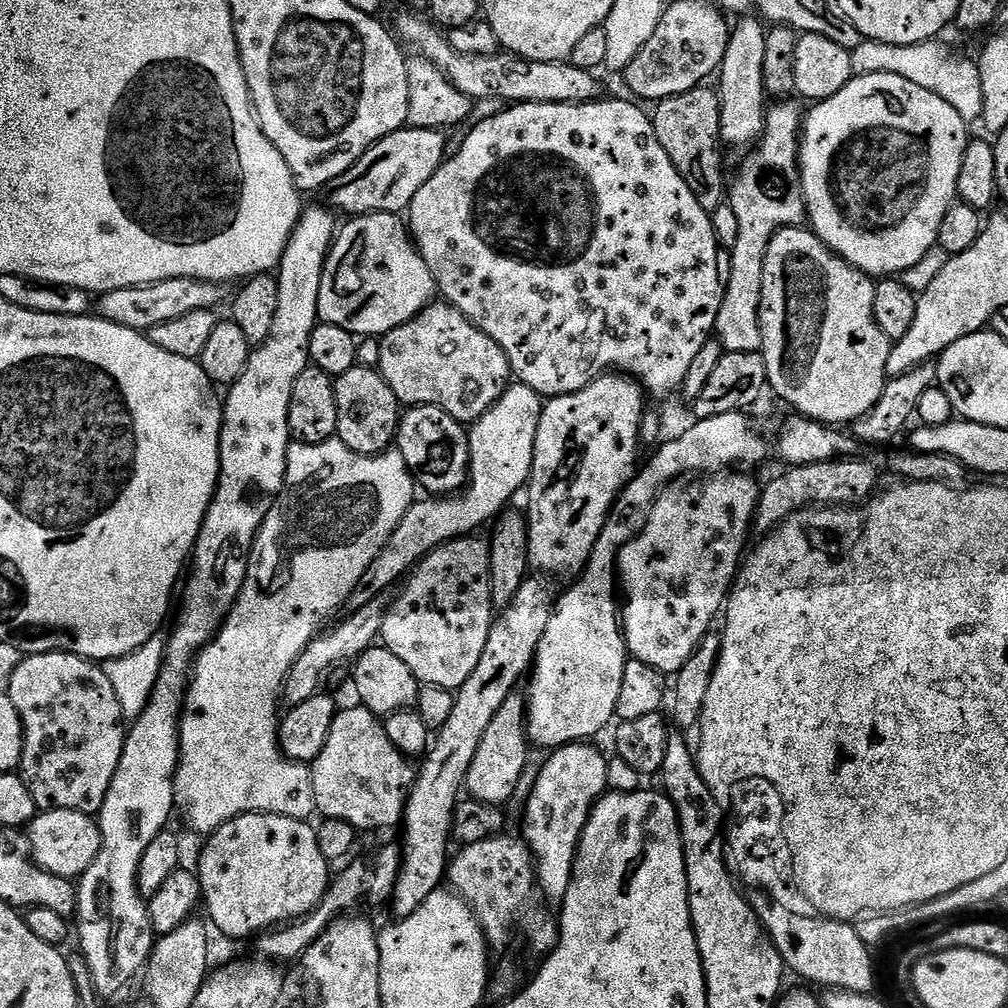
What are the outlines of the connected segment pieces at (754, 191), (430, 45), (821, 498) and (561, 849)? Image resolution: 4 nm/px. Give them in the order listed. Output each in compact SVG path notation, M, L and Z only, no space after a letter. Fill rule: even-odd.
M776 102L767 109L764 117L764 134L758 141L758 147L749 151L748 156L740 164L736 172L736 181L730 184L730 205L734 215L738 218L738 240L730 249L726 260L726 283L722 310L718 310L716 319L715 339L720 341L725 352L750 354L762 349L762 326L760 325L760 303L762 302L762 274L764 273L764 259L766 250L776 232L784 228L795 228L805 223L808 207L804 205L804 191L800 185L798 171L798 149L800 147L800 133L802 131L802 108L792 102Z
M412 10L401 11L401 16L396 20L395 35L405 49L413 48L415 55L422 60L429 60L437 70L455 86L462 90L462 94L469 96L472 101L480 100L508 100L509 105L513 104L591 104L594 100L601 99L600 84L596 72L578 70L571 62L555 60L554 62L538 62L537 60L527 60L521 56L511 54L497 54L494 56L463 56L460 52L455 52L449 42L447 35L442 34L431 19L423 20L420 14Z
M837 458L813 464L798 464L789 467L788 472L776 476L763 485L760 504L756 507L755 531L767 534L777 528L795 512L803 512L813 506L859 506L877 491L876 479L880 472L868 460L861 458Z
M573 742L549 751L548 761L541 766L524 804L522 839L536 861L539 891L555 902L563 901L572 881L576 851L592 808L609 791L606 782L609 757L592 744L595 743Z

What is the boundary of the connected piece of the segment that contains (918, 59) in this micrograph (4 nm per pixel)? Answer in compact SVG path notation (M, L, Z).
M861 39L858 47L851 49L852 71L855 75L866 74L898 74L898 78L906 78L906 82L914 82L914 86L922 86L922 90L930 90L930 94L938 94L938 98L946 98L958 114L969 122L980 120L982 114L982 74L979 63L975 59L967 60L956 52L951 52L939 39L927 40L921 44L898 46L877 40Z

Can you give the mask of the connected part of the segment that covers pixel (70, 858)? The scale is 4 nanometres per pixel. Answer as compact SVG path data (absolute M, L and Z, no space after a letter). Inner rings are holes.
M50 810L41 811L32 819L31 824L26 828L26 844L30 849L30 855L40 868L53 872L55 876L67 876L69 878L79 878L84 875L85 870L98 858L100 849L100 826L93 817L75 812L74 810Z

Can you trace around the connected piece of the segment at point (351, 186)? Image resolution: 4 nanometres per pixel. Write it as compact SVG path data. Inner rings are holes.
M405 126L394 134L382 138L346 174L334 178L323 189L323 203L337 213L345 212L345 217L368 216L371 212L403 213L412 205L414 194L434 178L446 159L443 131L435 132L425 128Z

